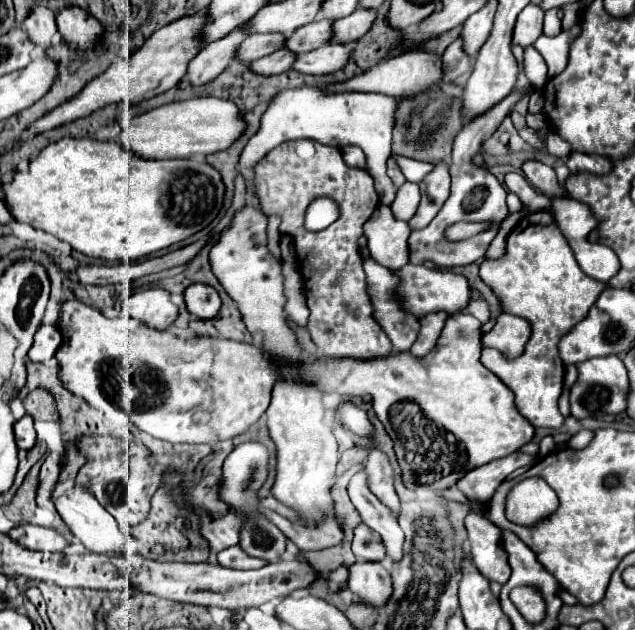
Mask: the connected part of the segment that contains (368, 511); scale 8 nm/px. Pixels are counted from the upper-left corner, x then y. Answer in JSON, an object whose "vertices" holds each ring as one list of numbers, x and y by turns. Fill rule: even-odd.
{"vertices":[[360,468,352,476,348,484,348,494,352,498,352,504,360,512,362,522,382,536,388,550,388,560,398,562,402,558,404,532,400,530,394,512,368,488,368,474,364,468]]}

